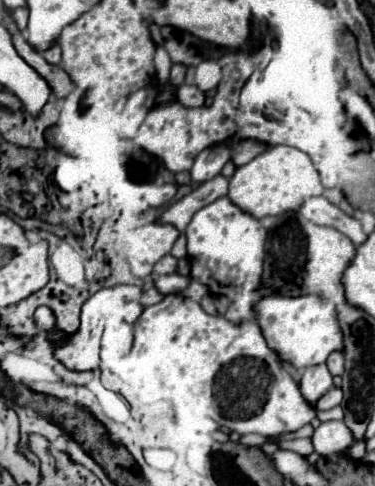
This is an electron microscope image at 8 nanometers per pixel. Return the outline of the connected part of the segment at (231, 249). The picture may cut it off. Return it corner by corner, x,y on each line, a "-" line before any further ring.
227,196
197,210
187,230
187,258
191,262
191,278
197,278
209,288
213,296
227,296
231,300
225,318
229,322
255,320
269,344
269,348
291,366
307,368
323,364
331,352
343,352
343,332
335,318
335,302
305,294
299,298
283,298
263,290
259,278
263,276
263,254
267,230
257,218
243,212

